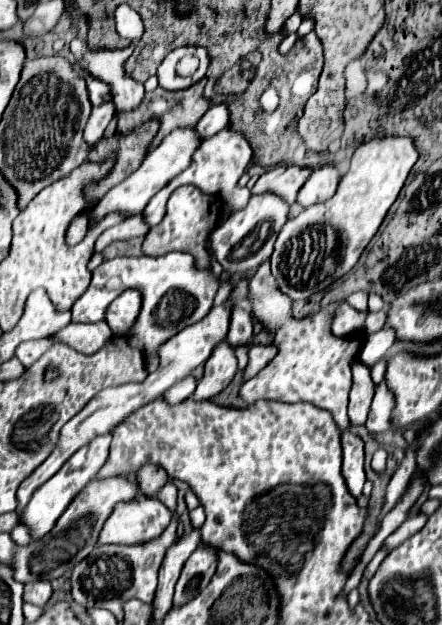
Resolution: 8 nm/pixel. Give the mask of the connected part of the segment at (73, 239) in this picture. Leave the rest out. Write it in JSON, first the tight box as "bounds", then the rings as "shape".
{"bounds":[66,214,88,246],"shape":[[[80,214],[80,220],[72,220],[68,230],[66,230],[66,244],[68,246],[76,246],[84,240],[88,232],[88,220],[86,220],[86,214]]]}

